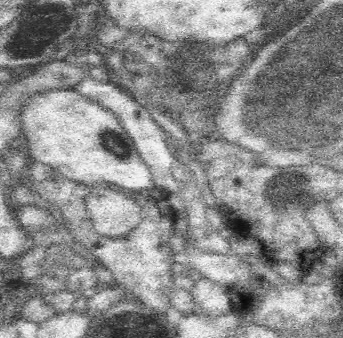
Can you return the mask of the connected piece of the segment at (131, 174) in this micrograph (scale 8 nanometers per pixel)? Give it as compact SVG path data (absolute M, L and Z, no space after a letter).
M47 90L41 94L33 94L21 102L19 116L21 116L19 120L21 120L21 132L23 132L21 138L25 138L29 144L29 160L31 162L49 164L51 168L61 172L71 182L73 180L79 184L105 182L105 184L119 186L123 190L131 190L135 196L147 194L147 190L155 188L149 166L143 162L139 150L135 148L135 142L123 130L117 116L111 110L97 104L95 100L81 96L77 90Z

